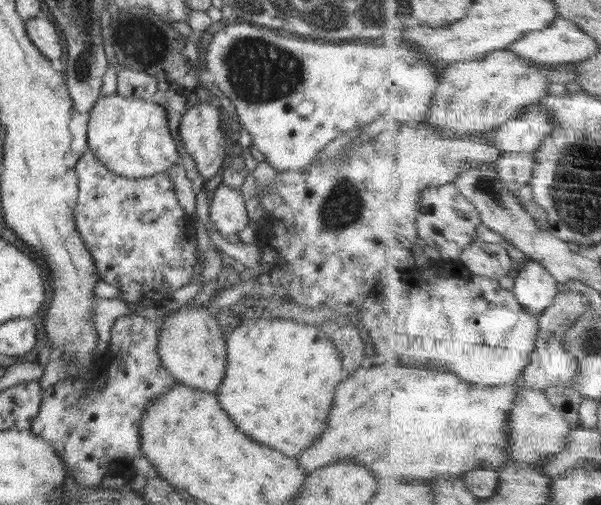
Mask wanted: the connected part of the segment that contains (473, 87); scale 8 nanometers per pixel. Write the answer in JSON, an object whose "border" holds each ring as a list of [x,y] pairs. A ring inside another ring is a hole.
{"border":[[[508,49],[491,52],[478,60],[449,65],[441,74],[440,88],[426,123],[449,136],[491,132],[550,96],[550,80],[544,75],[544,69],[550,69],[550,65],[536,64]]]}

